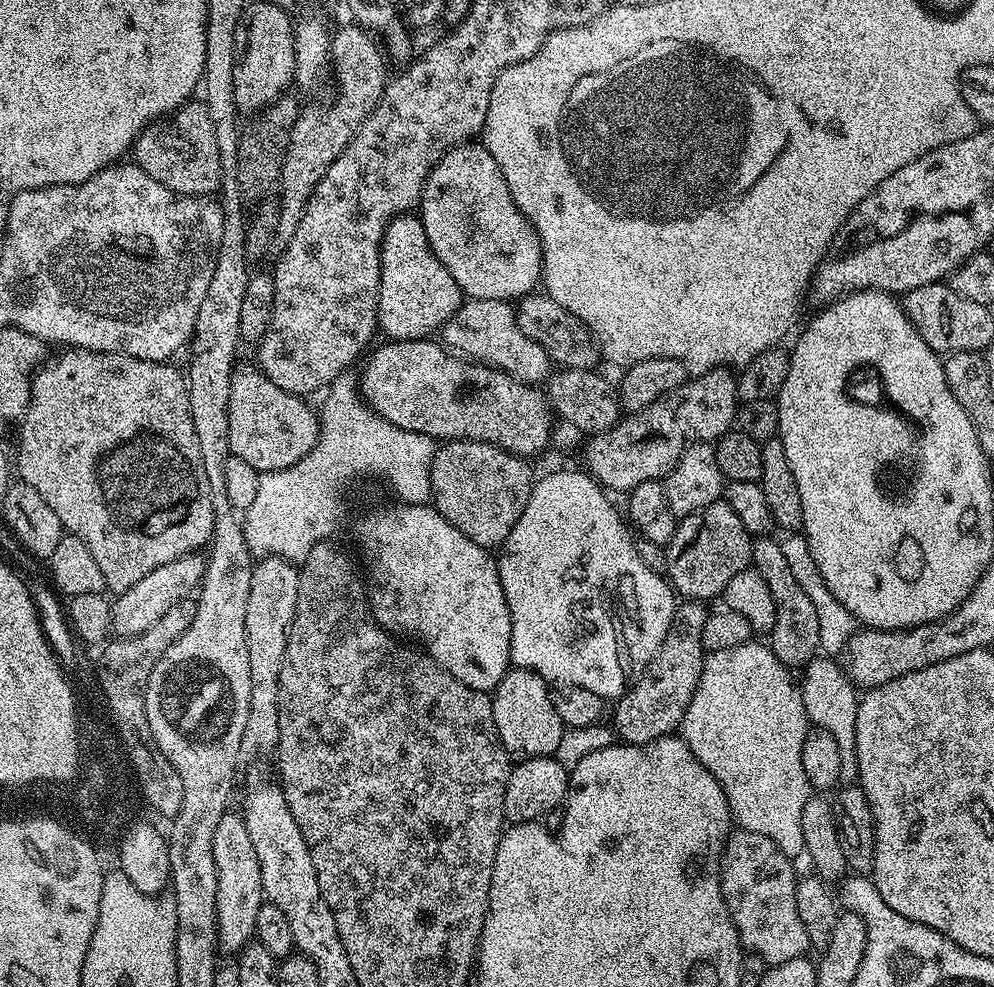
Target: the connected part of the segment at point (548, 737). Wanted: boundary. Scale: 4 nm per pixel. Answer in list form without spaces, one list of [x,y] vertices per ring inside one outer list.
[[[509,667],[491,697],[494,726],[498,726],[498,738],[509,757],[522,761],[556,753],[565,726],[558,718],[558,710],[554,710],[550,685],[541,676],[525,668]]]

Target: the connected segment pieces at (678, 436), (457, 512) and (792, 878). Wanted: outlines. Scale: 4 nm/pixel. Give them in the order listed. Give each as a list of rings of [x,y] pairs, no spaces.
[[[727,367],[715,368],[712,372],[705,372],[703,376],[692,376],[678,390],[670,390],[662,398],[650,402],[642,410],[625,415],[616,421],[616,425],[605,432],[598,432],[587,437],[583,445],[584,464],[589,476],[597,484],[613,493],[627,494],[638,482],[647,480],[663,481],[670,470],[674,470],[682,454],[692,444],[706,444],[715,442],[733,427],[737,419],[738,397],[733,373]]]
[[[481,440],[441,443],[430,466],[431,503],[470,542],[489,550],[499,549],[526,510],[526,502],[530,502],[534,475],[528,464],[527,459]]]
[[[743,830],[733,831],[724,844],[724,855],[720,857],[720,889],[740,935],[741,945],[749,953],[762,957],[768,966],[790,962],[790,958],[803,956],[810,948],[806,926],[802,926],[802,918],[798,918],[798,872],[792,869],[792,864],[789,856],[782,854],[782,850],[778,850],[778,846],[770,842],[766,834],[754,834]]]

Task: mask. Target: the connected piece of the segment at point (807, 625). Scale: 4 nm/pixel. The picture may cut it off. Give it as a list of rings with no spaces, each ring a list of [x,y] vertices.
[[[765,534],[757,536],[752,542],[752,563],[758,574],[762,574],[766,586],[770,586],[770,594],[774,594],[774,630],[770,634],[770,647],[772,653],[789,670],[803,669],[805,664],[812,661],[812,657],[817,655],[820,639],[818,638],[818,614],[814,611],[814,602],[810,602],[810,597],[798,586],[794,574],[790,570],[790,565],[786,563],[786,558],[782,554],[780,540],[771,535]]]

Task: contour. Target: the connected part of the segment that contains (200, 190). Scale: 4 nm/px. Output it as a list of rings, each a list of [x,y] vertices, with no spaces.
[[[193,98],[166,116],[149,124],[134,145],[134,163],[154,182],[162,182],[170,190],[183,196],[207,196],[221,185],[222,166],[219,164],[218,141],[214,122],[205,101]]]

